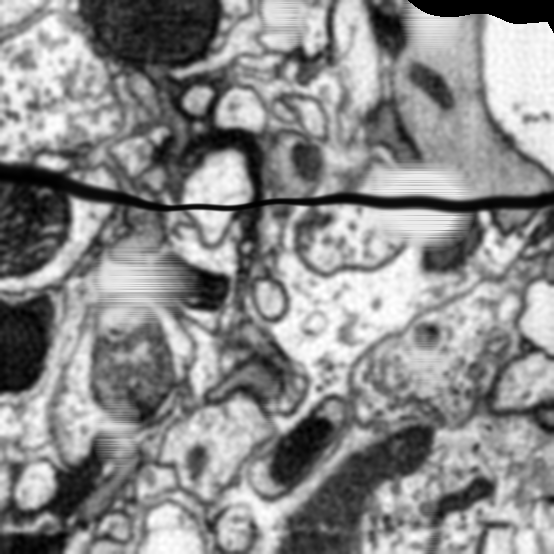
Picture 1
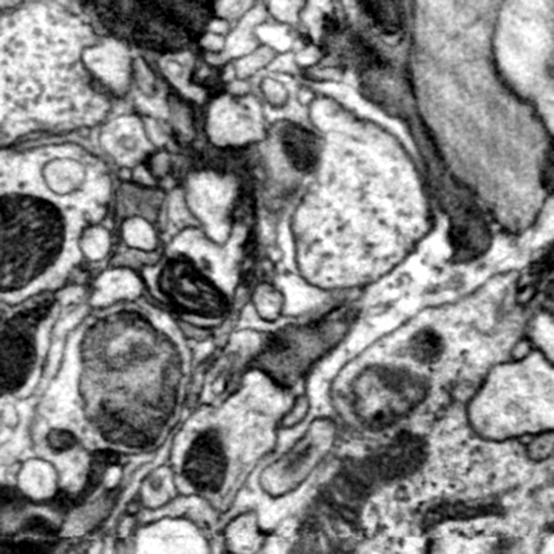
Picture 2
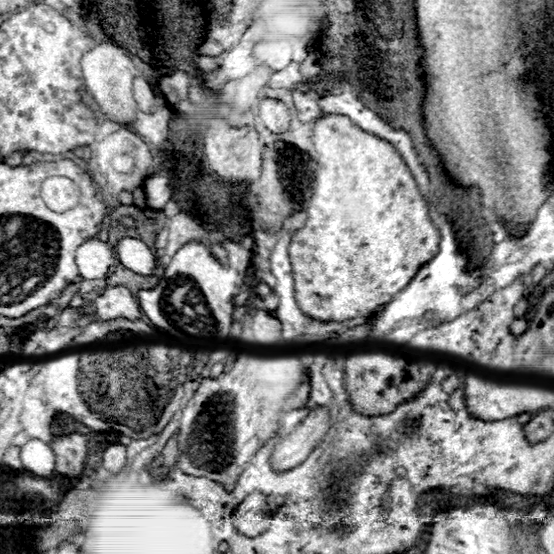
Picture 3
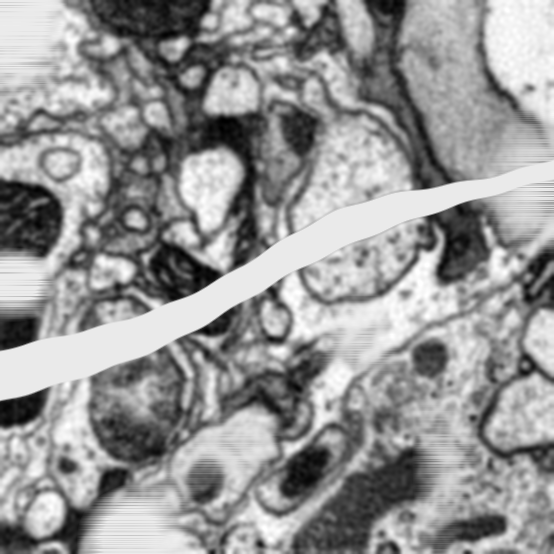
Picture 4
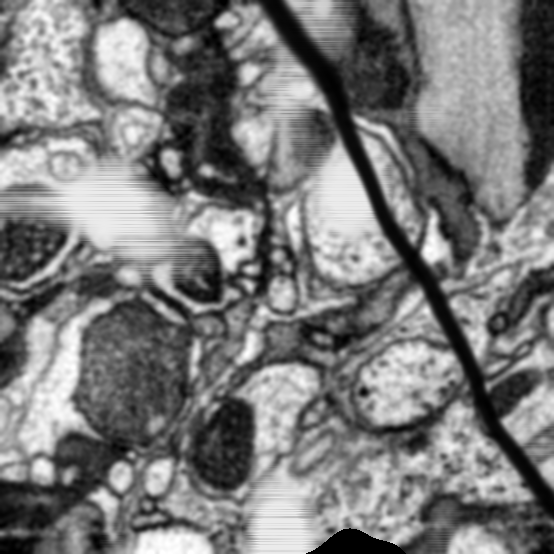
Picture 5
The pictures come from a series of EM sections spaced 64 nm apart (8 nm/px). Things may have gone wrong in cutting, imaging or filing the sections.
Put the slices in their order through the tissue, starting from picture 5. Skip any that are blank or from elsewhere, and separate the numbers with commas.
5, 3, 2, 4, 1

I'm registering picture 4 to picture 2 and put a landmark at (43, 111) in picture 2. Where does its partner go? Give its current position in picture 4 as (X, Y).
(39, 100)

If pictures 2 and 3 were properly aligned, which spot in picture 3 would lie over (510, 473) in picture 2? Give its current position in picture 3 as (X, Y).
(511, 450)

